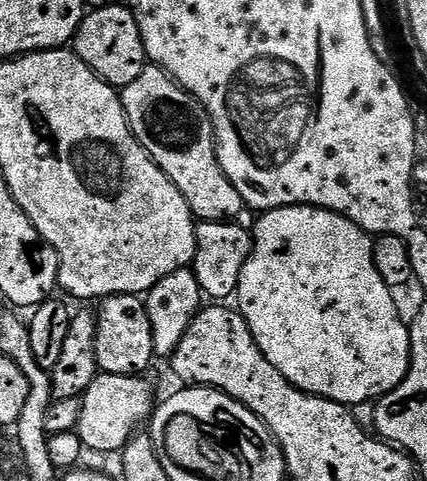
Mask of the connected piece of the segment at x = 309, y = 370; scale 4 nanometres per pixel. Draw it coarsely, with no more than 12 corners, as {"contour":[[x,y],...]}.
{"contour":[[309,204],[256,219],[237,293],[308,396],[411,365],[372,237]]}

